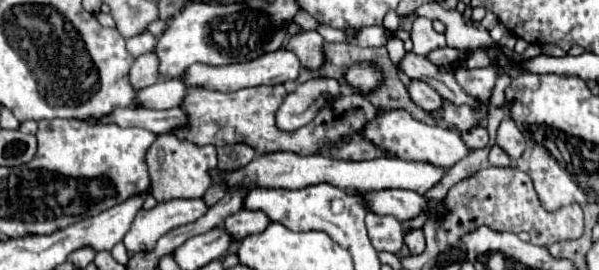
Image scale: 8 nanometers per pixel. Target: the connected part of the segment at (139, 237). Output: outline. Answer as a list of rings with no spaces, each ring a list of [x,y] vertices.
[[[177,199],[157,203],[153,209],[141,209],[131,223],[131,229],[123,237],[129,253],[141,253],[153,249],[153,245],[175,227],[197,221],[205,215],[207,205],[203,199]]]

